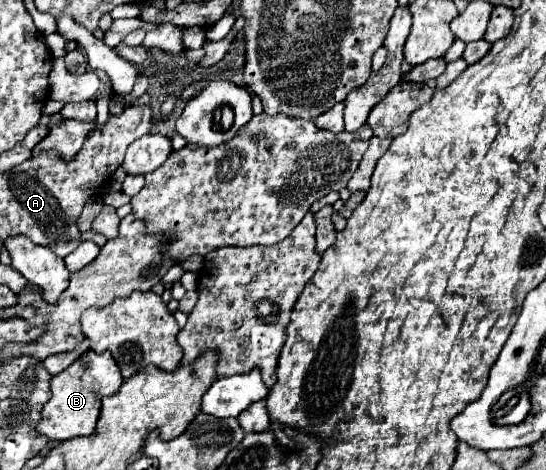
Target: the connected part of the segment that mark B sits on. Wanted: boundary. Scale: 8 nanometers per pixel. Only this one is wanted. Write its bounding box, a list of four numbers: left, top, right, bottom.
[37,353,123,441]

